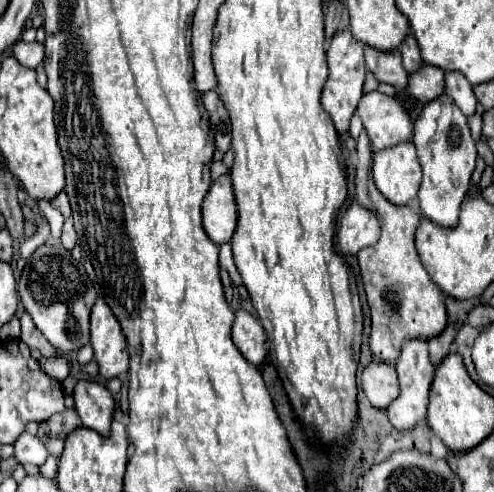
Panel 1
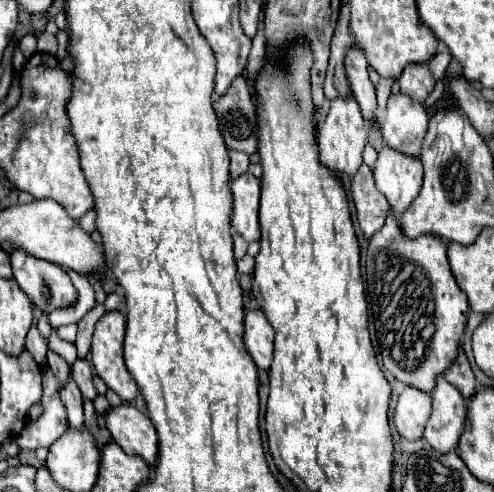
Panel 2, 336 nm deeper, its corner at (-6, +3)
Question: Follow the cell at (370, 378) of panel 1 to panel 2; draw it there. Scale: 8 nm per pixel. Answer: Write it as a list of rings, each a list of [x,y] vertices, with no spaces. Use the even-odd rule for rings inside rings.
[[[409,385],[397,399],[393,421],[405,439],[417,441],[423,437],[429,413],[431,413],[431,395],[423,393],[421,389],[413,389]]]

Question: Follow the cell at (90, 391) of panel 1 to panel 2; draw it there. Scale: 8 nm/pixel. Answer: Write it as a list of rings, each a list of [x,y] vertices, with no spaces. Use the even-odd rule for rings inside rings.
[[[119,405],[107,409],[103,417],[107,429],[111,431],[111,439],[127,455],[141,455],[149,465],[155,463],[157,433],[147,413],[131,405]]]

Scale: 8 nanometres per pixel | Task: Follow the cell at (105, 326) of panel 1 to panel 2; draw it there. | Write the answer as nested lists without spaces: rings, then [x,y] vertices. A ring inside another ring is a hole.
[[[121,311],[105,313],[91,339],[91,363],[109,389],[123,401],[131,401],[137,397],[139,387],[123,363],[123,337],[125,315]]]

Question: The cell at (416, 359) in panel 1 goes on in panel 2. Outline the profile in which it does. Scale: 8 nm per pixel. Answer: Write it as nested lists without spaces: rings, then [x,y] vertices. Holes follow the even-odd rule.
[[[443,375],[437,377],[435,389],[431,391],[431,399],[433,411],[425,425],[423,439],[427,439],[433,449],[447,453],[455,449],[459,435],[463,433],[467,401],[451,383],[443,379]]]

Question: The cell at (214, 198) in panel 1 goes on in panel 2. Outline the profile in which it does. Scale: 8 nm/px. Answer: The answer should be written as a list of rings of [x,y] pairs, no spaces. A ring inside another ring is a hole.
[[[243,173],[231,183],[233,191],[233,219],[231,225],[233,229],[245,239],[245,241],[259,241],[259,221],[257,221],[257,211],[259,211],[259,179],[253,177],[251,173]]]

